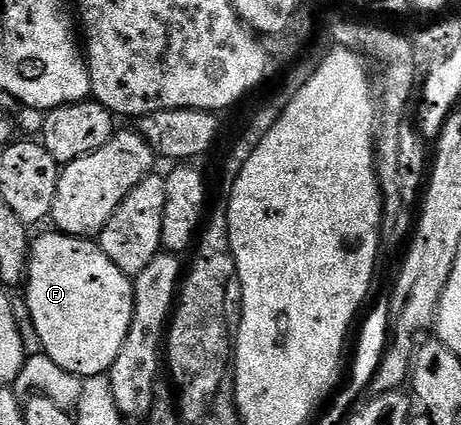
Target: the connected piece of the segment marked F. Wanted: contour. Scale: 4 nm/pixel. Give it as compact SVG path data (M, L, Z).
M60 231L52 232L45 233L42 237L34 236L29 247L29 267L23 282L23 290L25 289L25 305L29 308L29 317L33 320L33 329L37 332L42 347L45 348L42 349L44 356L55 359L55 363L59 363L59 367L63 367L63 371L71 371L76 377L82 379L99 374L108 374L115 363L115 359L119 359L119 351L123 347L123 343L127 339L127 331L131 327L131 319L133 318L133 281L123 271L119 271L119 267L115 267L115 263L111 263L111 259L107 259L107 255L101 250L101 246L96 240L72 237Z

